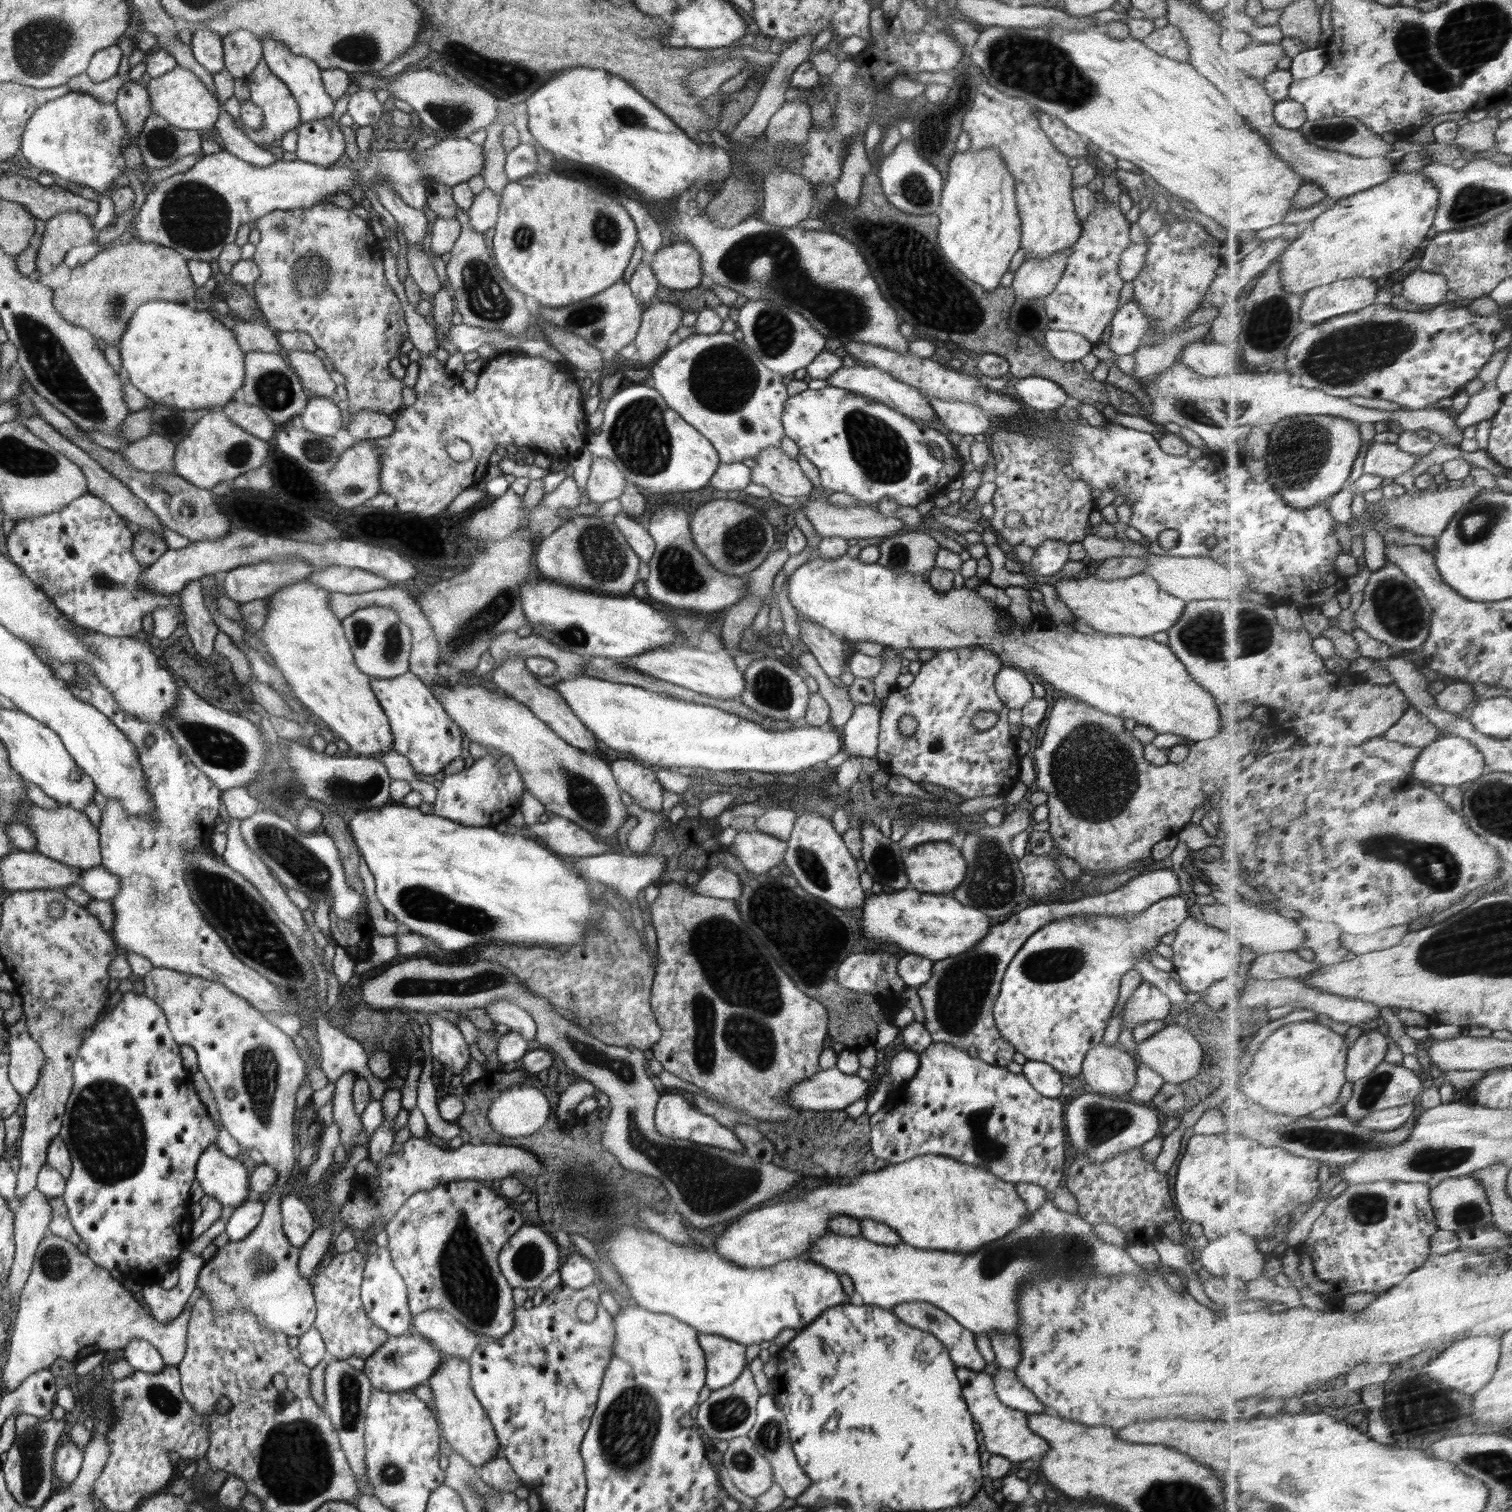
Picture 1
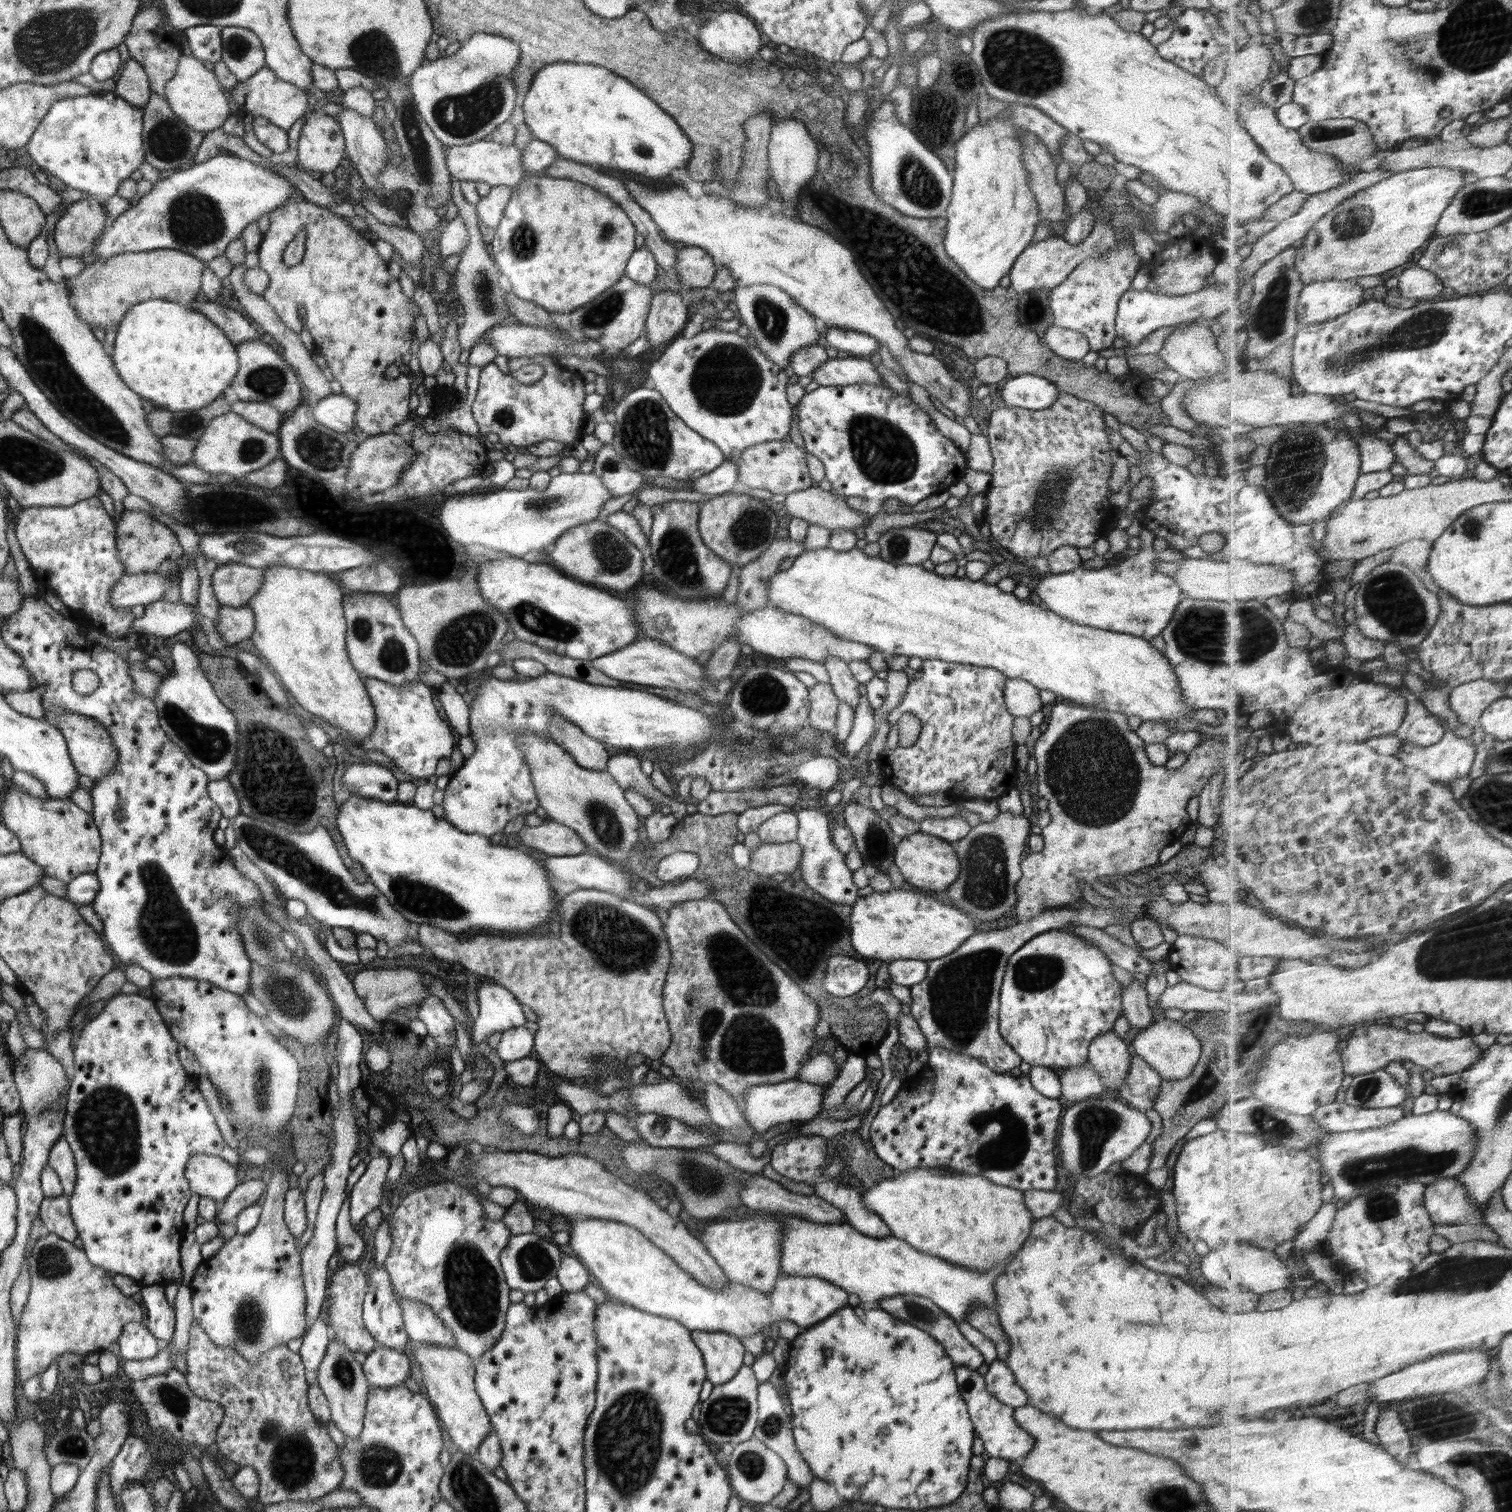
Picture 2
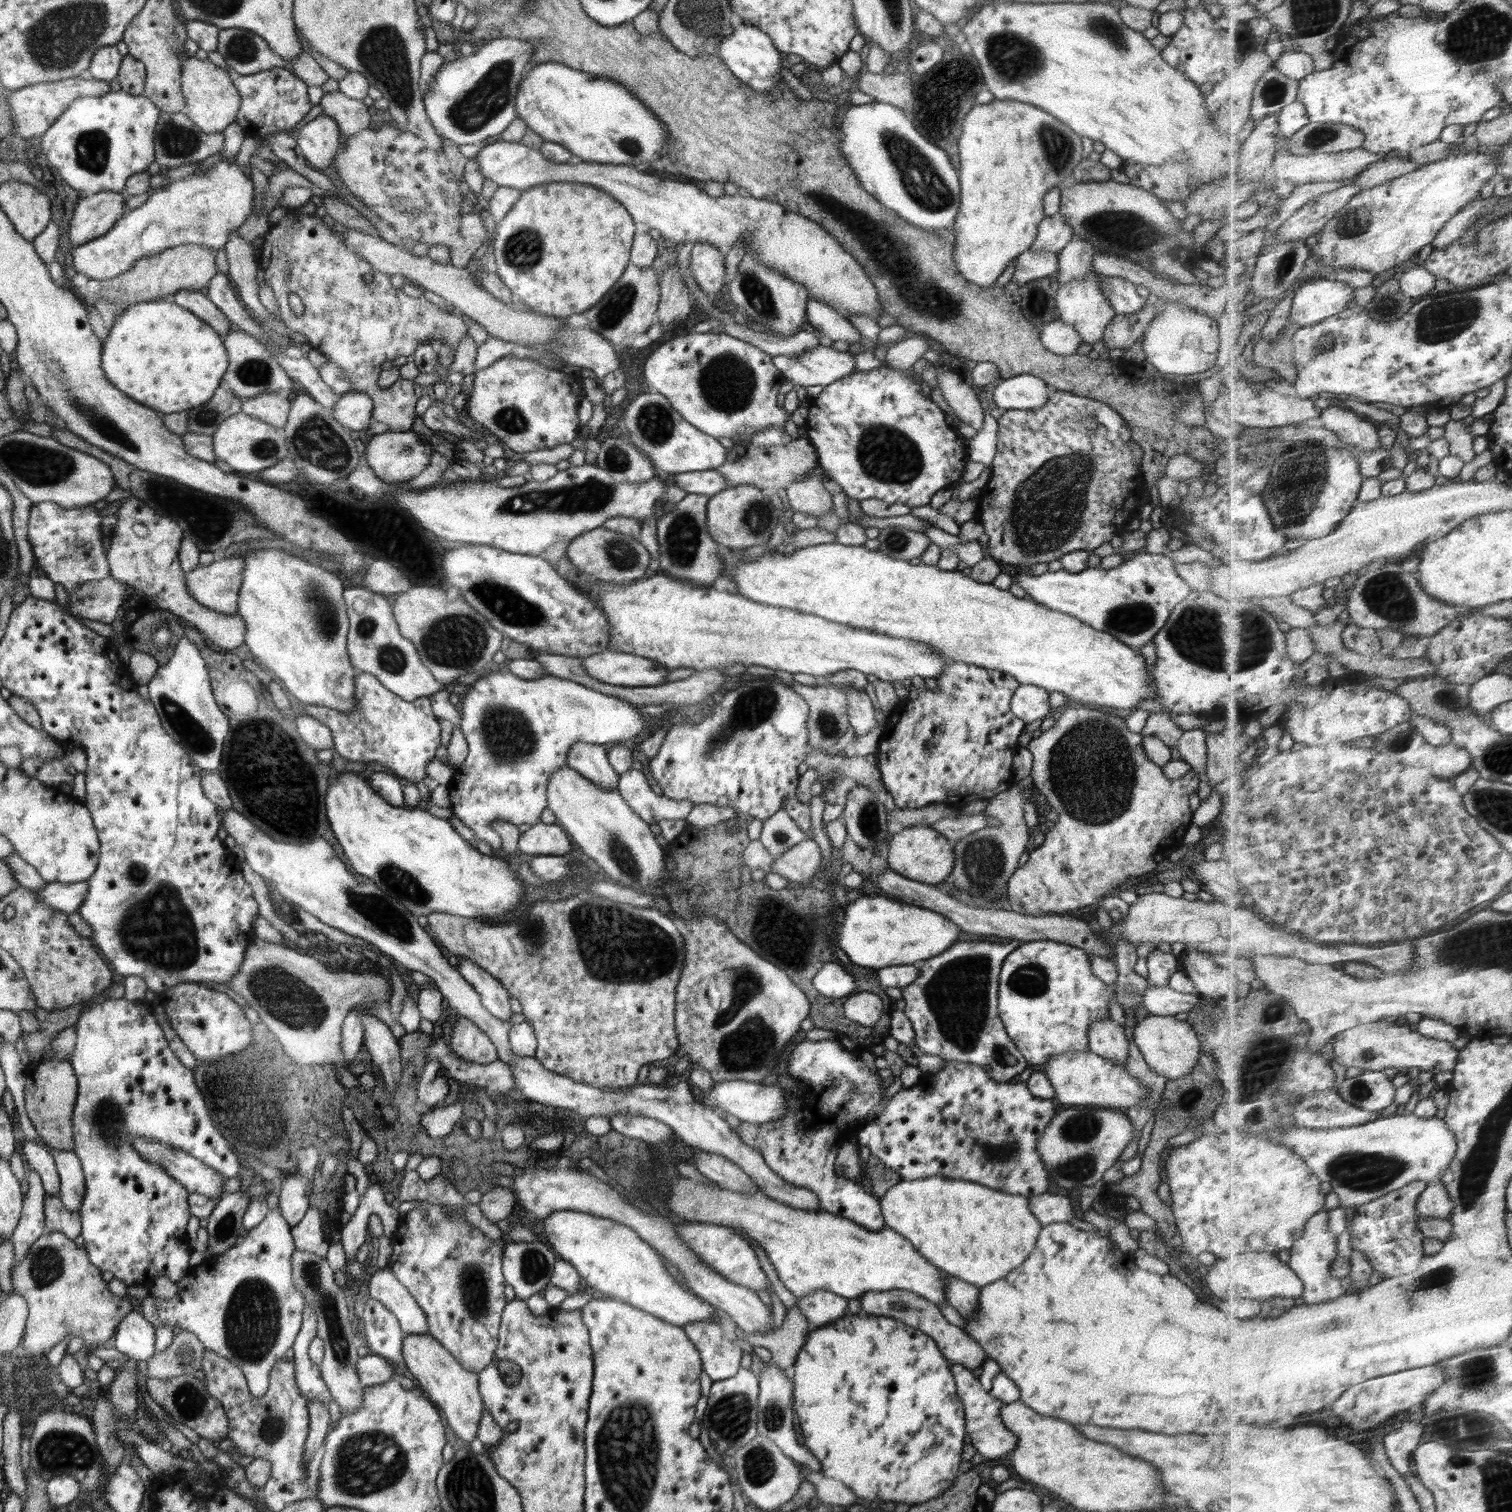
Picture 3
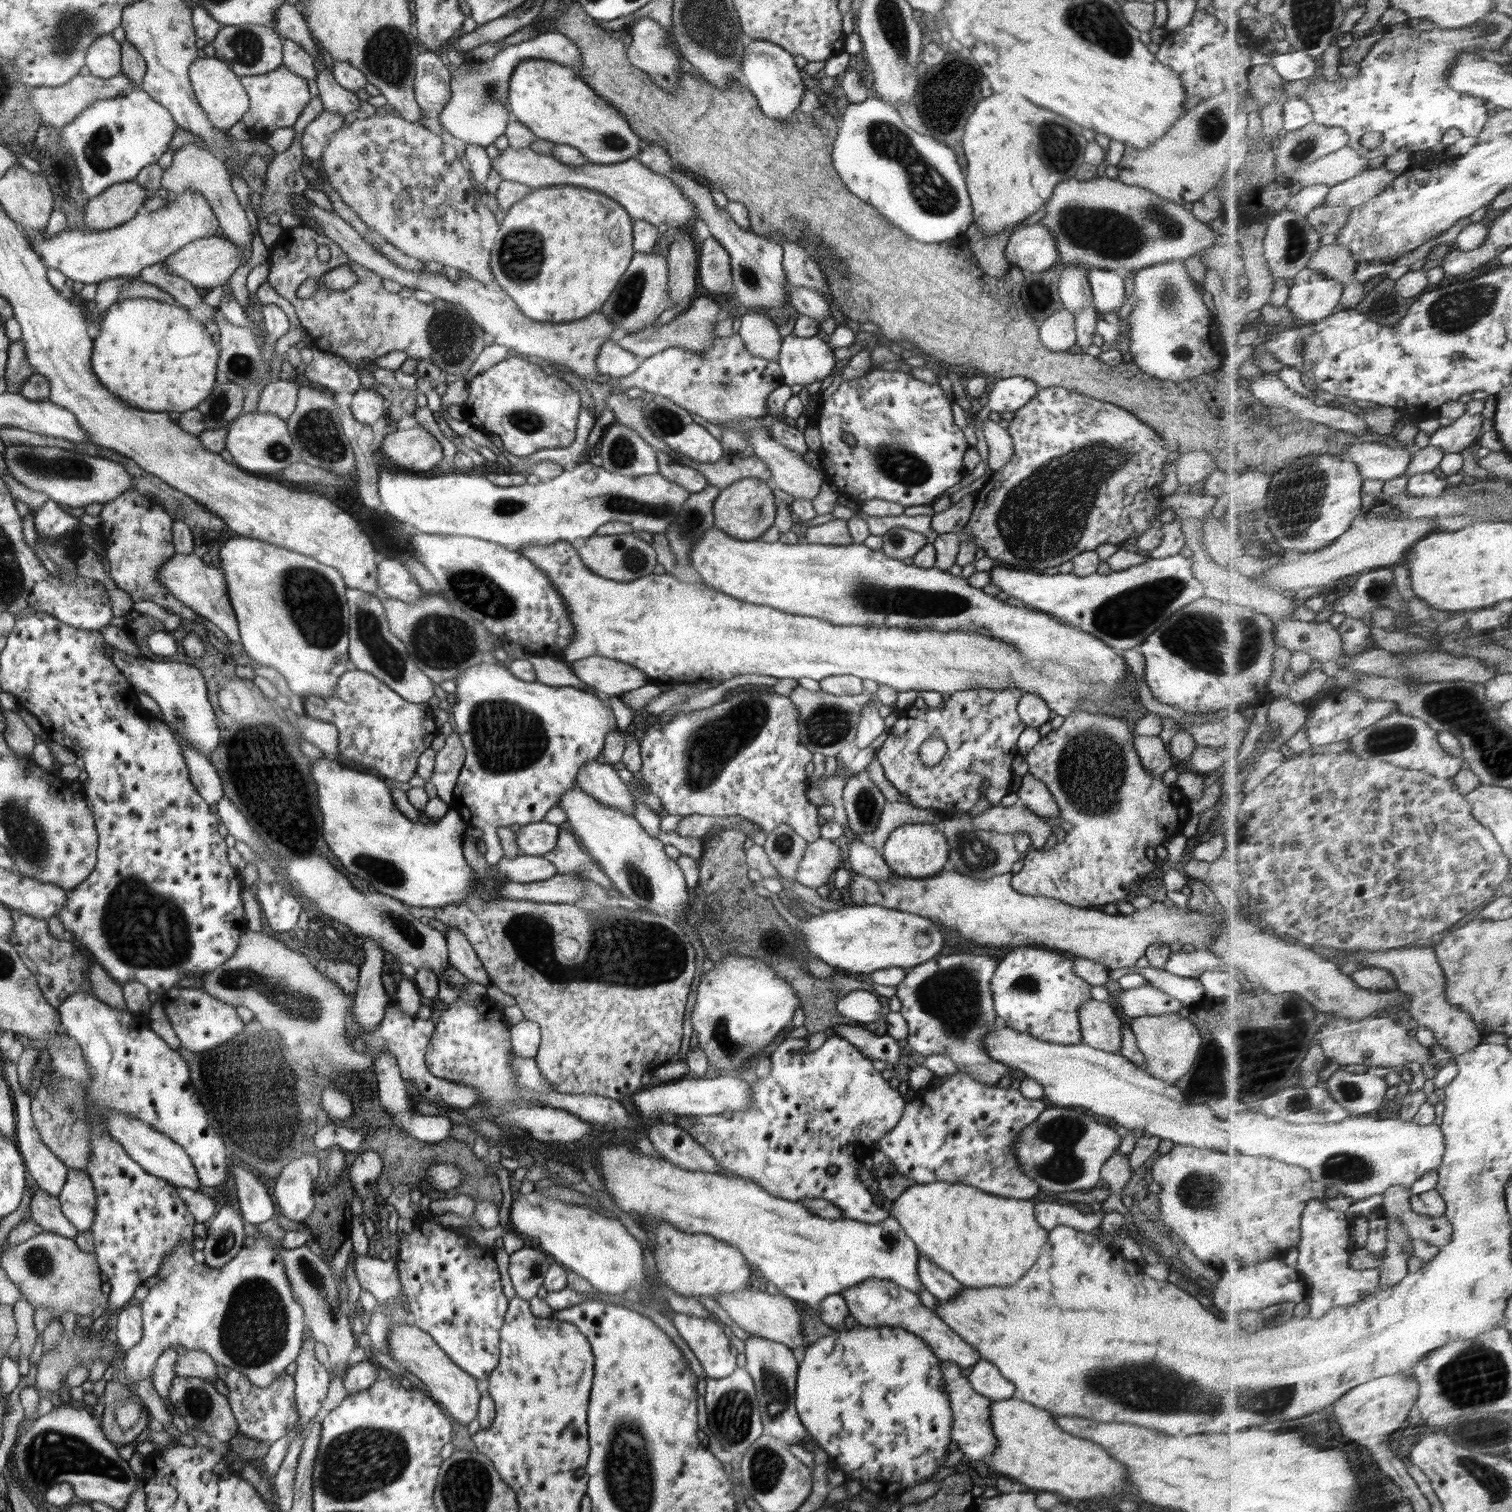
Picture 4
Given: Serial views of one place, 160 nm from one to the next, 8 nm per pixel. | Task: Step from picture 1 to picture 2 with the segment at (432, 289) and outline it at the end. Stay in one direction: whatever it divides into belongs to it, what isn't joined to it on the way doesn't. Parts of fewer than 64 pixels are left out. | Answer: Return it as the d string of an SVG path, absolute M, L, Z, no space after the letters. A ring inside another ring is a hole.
M359 202L353 203L358 218L364 217L367 228L376 237L389 242L400 256L410 264L416 264L422 270L422 252L426 250L423 240L412 230L398 225L384 224L374 217Z

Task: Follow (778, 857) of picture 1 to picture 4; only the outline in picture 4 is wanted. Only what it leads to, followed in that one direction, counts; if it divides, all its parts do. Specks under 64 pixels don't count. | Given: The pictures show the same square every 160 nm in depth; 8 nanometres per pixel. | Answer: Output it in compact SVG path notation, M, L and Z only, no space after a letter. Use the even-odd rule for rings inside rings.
M820 838L807 843L804 856L796 869L796 882L811 889L826 885L830 875L841 868L840 853L840 848L832 840Z

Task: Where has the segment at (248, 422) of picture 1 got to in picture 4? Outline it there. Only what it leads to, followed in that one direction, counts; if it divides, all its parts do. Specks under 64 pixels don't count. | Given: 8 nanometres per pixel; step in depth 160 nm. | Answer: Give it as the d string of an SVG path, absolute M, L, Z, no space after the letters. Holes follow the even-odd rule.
M278 380L263 386L257 411L279 416L285 421L295 411L300 384L290 380Z

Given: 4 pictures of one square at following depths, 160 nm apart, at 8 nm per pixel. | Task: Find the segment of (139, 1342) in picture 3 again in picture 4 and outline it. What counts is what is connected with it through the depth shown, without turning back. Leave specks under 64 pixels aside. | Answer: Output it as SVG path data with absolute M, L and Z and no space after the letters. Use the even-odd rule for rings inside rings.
M138 1306L124 1307L116 1320L117 1345L124 1352L141 1342L144 1333L142 1310Z

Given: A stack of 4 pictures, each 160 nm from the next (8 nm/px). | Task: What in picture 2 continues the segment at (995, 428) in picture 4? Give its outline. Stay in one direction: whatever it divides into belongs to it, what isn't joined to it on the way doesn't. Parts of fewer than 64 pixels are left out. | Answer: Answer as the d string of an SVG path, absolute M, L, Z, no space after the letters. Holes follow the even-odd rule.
M626 179L624 183L634 200L658 225L665 239L685 242L689 246L704 249L718 267L725 266L731 269L736 287L747 287L753 284L777 286L804 310L807 310L812 317L822 320L827 328L848 329L852 332L868 334L871 338L882 342L890 350L892 358L900 364L909 380L924 387L930 397L936 398L948 410L952 411L957 419L962 420L965 416L970 416L968 386L956 379L950 368L938 358L908 349L908 338L896 328L896 320L884 306L876 291L868 284L864 275L860 274L852 252L848 248L844 248L836 238L826 234L820 227L785 217L780 211L775 212L768 204L761 207L743 207L737 205L731 198L709 192L702 192L699 194L699 198L694 199L680 185L664 190L647 187L632 179Z

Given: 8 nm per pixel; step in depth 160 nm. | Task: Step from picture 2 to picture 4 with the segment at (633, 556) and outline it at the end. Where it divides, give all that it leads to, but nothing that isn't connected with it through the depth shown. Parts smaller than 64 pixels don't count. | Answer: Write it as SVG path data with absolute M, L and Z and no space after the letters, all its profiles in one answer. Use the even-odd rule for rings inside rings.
M637 534L594 535L578 551L582 562L594 573L618 582L630 582L654 572L656 551Z

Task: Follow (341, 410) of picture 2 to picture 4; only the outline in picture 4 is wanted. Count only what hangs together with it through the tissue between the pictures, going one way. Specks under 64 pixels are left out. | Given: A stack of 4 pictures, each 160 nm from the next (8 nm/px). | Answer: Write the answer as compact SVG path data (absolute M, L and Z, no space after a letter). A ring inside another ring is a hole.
M361 387L356 393L350 395L348 403L354 418L369 427L381 416L386 416L387 406L384 398L376 394L376 390Z

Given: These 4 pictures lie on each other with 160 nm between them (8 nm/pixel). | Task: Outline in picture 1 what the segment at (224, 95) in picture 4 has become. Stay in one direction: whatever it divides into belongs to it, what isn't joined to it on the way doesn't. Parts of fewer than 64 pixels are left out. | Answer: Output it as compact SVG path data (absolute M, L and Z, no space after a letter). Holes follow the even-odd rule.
M176 65L172 70L158 78L151 78L143 86L147 88L151 106L170 126L180 128L181 130L196 130L198 132L211 131L215 127L215 122L219 117L219 102L217 98L208 90L208 87L191 71L183 66Z

